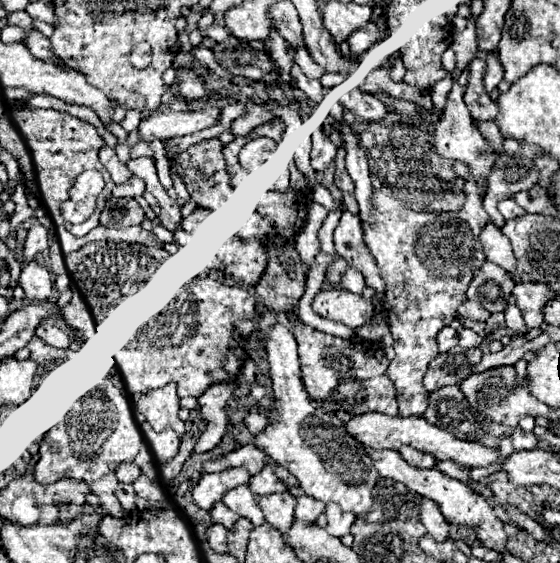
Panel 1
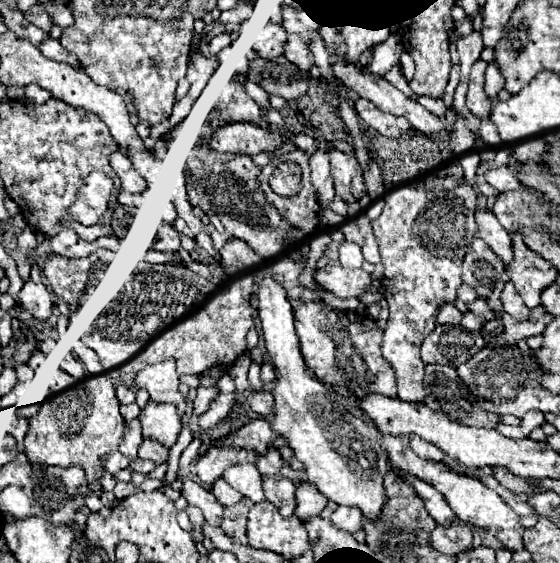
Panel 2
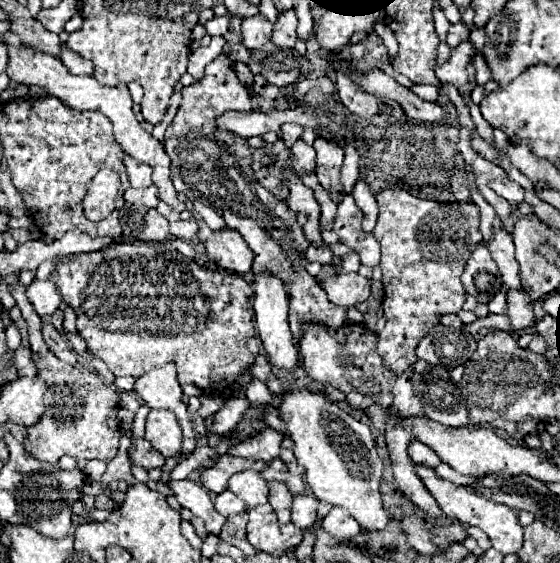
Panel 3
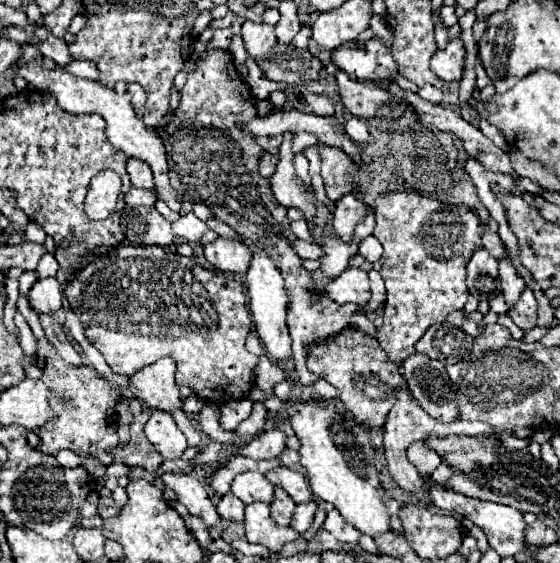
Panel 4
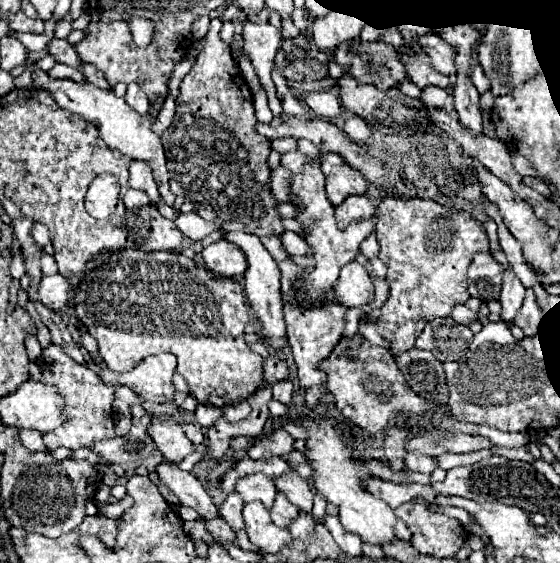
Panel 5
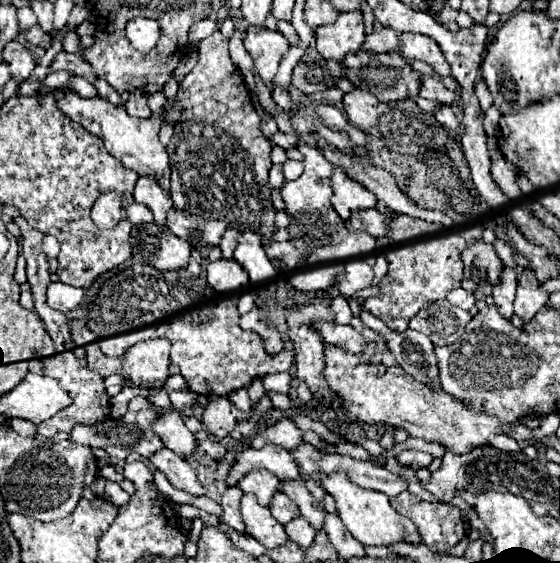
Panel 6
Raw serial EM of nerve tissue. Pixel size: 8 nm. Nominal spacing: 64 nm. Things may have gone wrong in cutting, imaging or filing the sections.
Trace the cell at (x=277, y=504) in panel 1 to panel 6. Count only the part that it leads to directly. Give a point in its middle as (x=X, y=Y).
(x=283, y=509)

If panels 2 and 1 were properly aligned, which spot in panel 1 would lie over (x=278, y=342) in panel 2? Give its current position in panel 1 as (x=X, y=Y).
(x=281, y=370)

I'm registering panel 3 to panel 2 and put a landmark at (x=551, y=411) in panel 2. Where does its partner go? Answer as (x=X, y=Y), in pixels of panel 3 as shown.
(x=545, y=414)

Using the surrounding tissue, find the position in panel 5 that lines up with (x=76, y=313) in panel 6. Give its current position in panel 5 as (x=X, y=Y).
(x=73, y=305)

